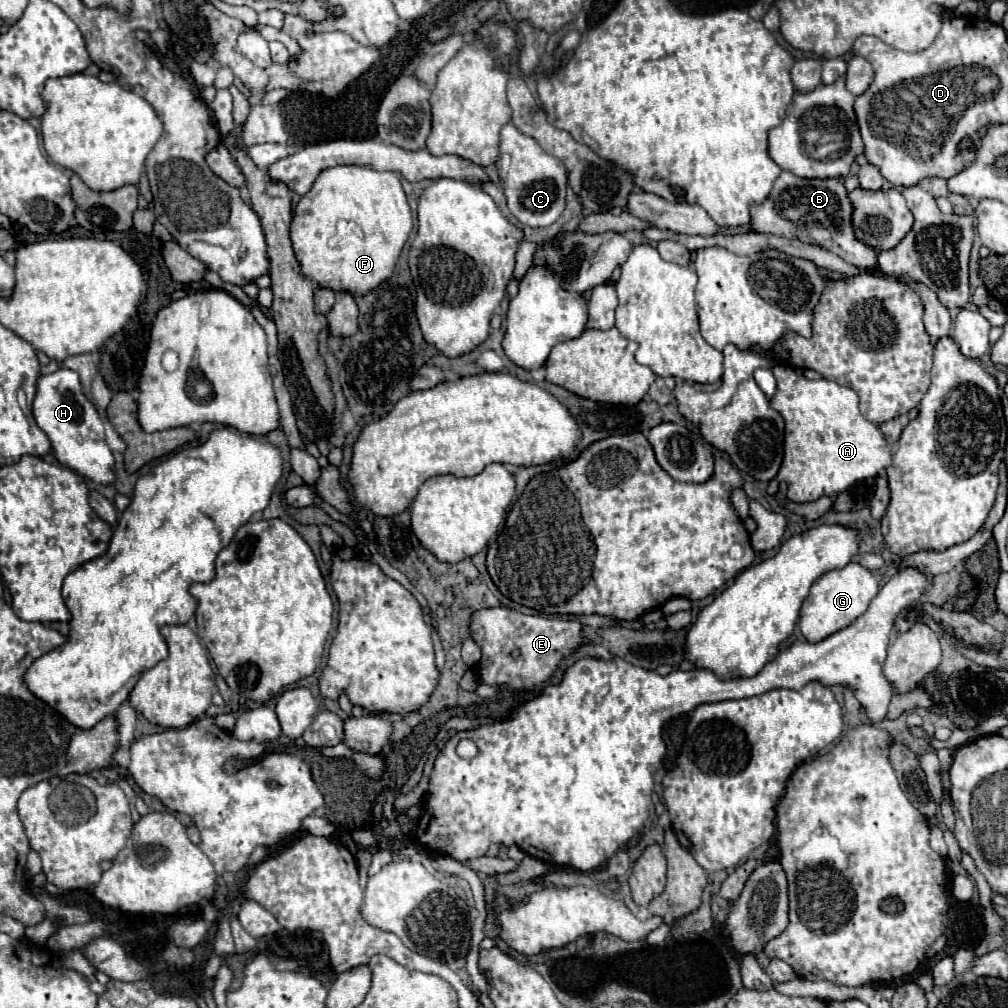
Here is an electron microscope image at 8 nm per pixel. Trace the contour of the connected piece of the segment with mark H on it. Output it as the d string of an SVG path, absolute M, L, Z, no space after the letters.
M57 369L55 373L41 375L37 379L37 393L33 399L33 417L37 425L45 431L51 441L53 455L57 461L79 475L91 479L93 483L113 483L113 453L105 441L105 427L91 405L91 401L83 395L79 375L71 369Z

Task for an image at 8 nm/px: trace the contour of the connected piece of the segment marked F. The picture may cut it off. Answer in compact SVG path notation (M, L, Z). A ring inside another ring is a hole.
M337 165L321 171L311 191L301 197L291 223L291 241L301 263L301 273L307 279L317 281L319 287L329 287L335 291L369 293L393 273L393 267L411 229L411 209L401 189L401 177L395 171L375 171L371 167L359 165Z

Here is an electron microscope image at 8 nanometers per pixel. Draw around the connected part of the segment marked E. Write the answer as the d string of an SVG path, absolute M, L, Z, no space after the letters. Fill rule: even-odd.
M505 607L479 609L471 615L469 631L483 653L477 663L479 679L493 687L503 685L507 691L525 691L547 683L561 667L563 659L589 643L579 621L559 616L525 615ZM513 649L519 649L519 657L513 657Z

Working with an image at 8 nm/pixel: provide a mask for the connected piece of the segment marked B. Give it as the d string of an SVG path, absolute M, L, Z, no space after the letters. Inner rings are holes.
M781 171L769 197L763 203L751 205L751 229L755 233L783 235L819 245L857 267L873 267L877 261L877 251L863 245L853 235L851 201L841 179L801 179L789 171Z

